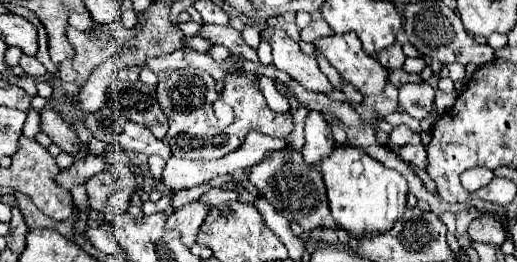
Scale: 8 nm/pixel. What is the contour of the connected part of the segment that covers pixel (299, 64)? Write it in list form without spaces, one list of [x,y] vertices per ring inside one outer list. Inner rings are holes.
[[[268,22],[268,28],[262,32],[262,38],[272,44],[274,50],[274,66],[290,74],[296,82],[300,82],[310,92],[330,94],[334,86],[320,72],[316,58],[306,56],[300,46],[274,22]]]

